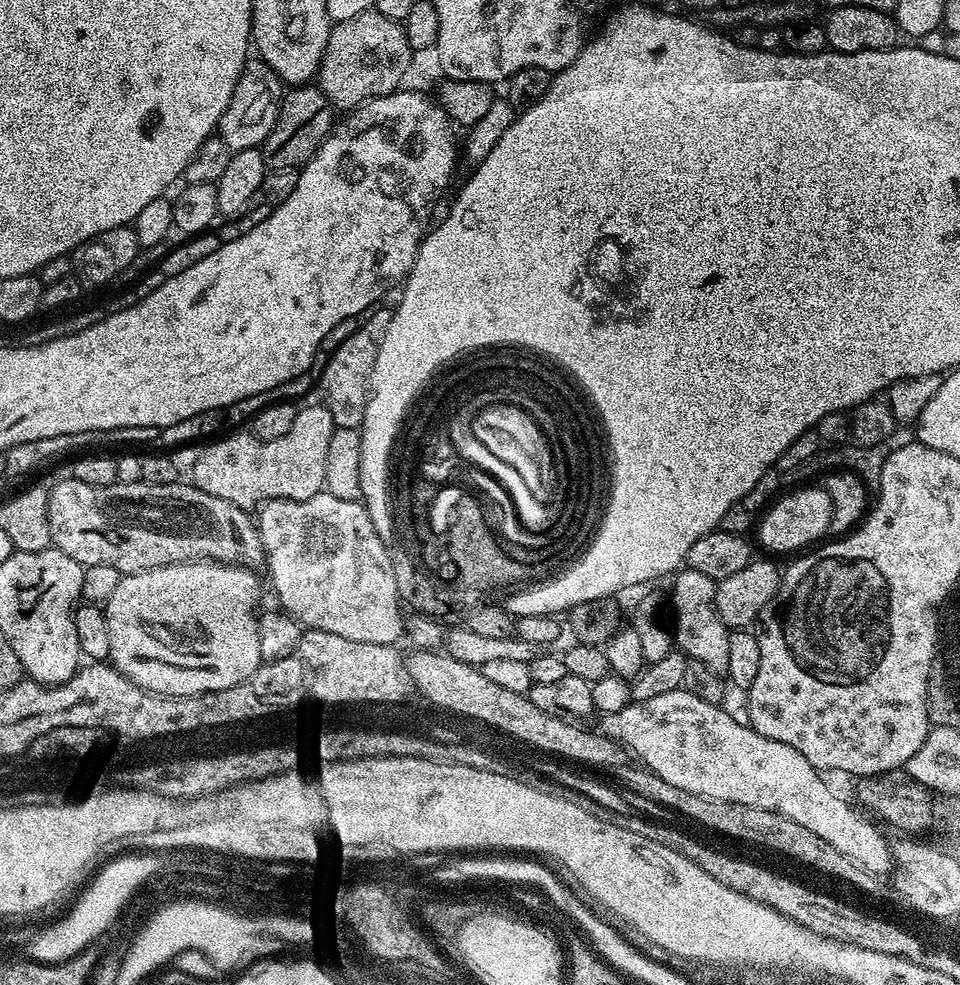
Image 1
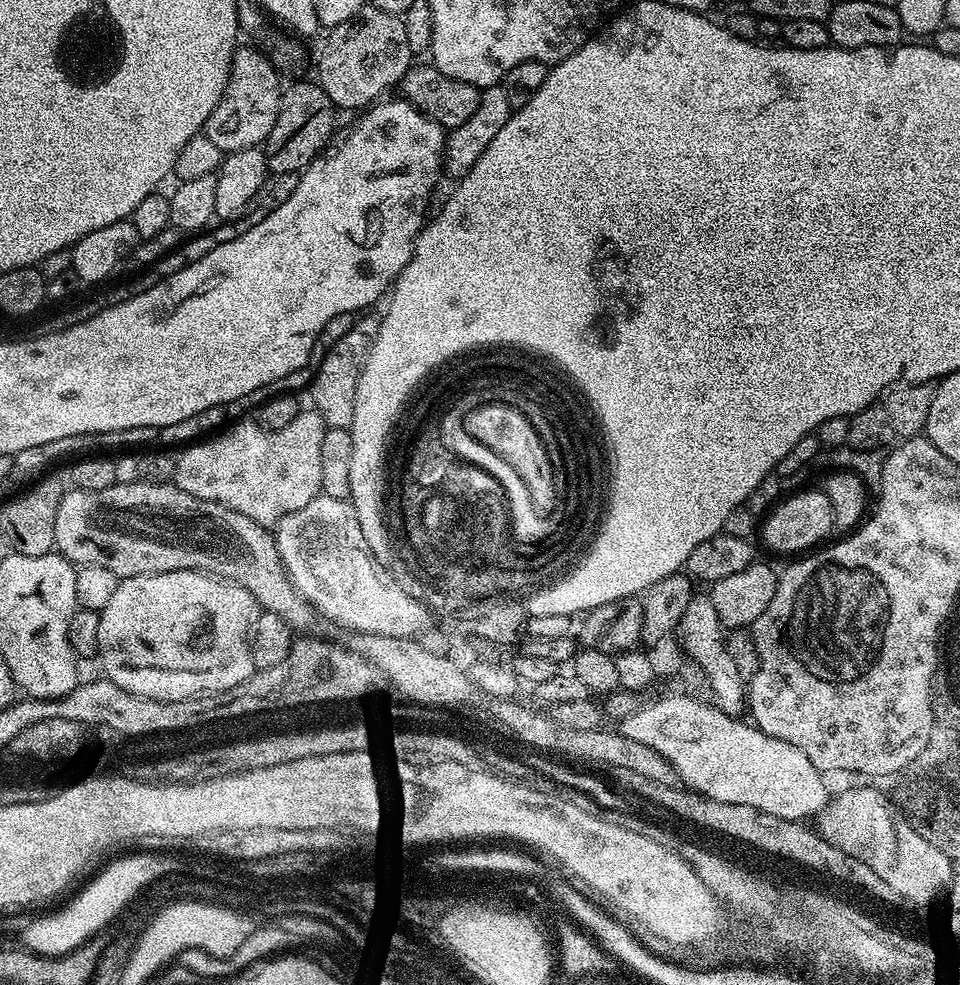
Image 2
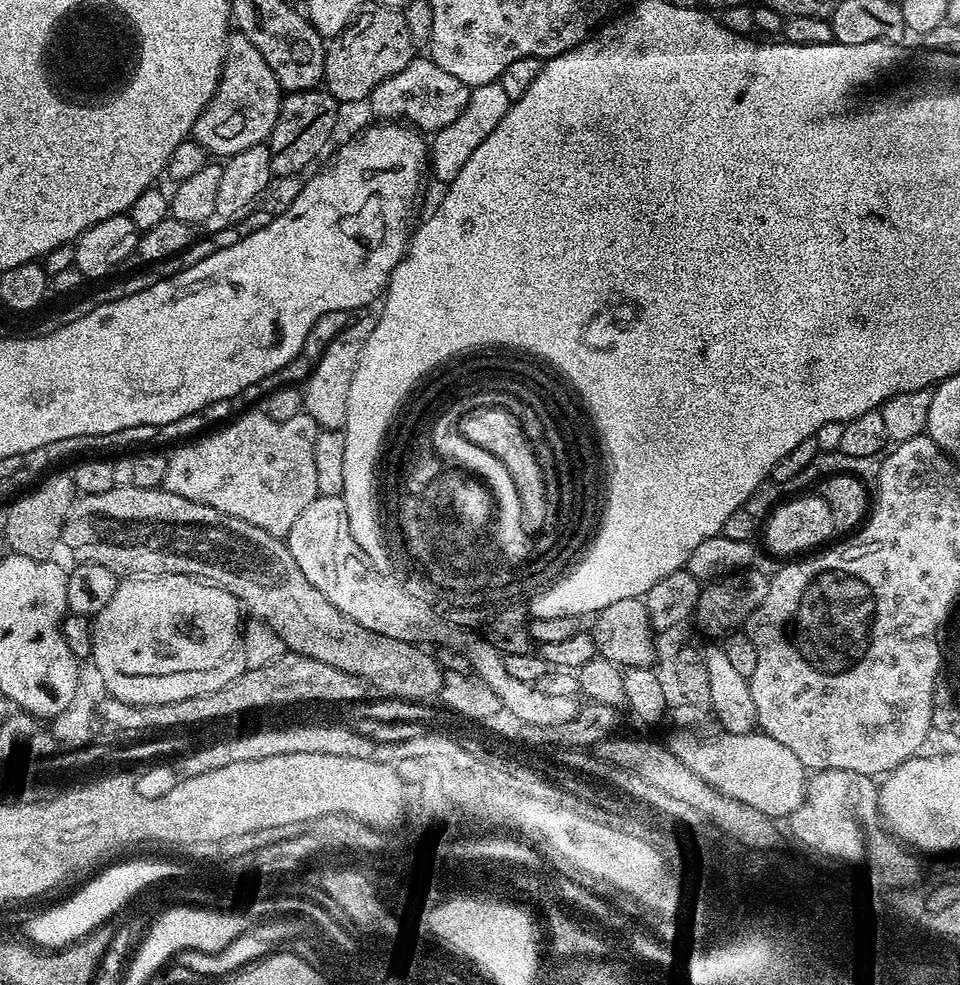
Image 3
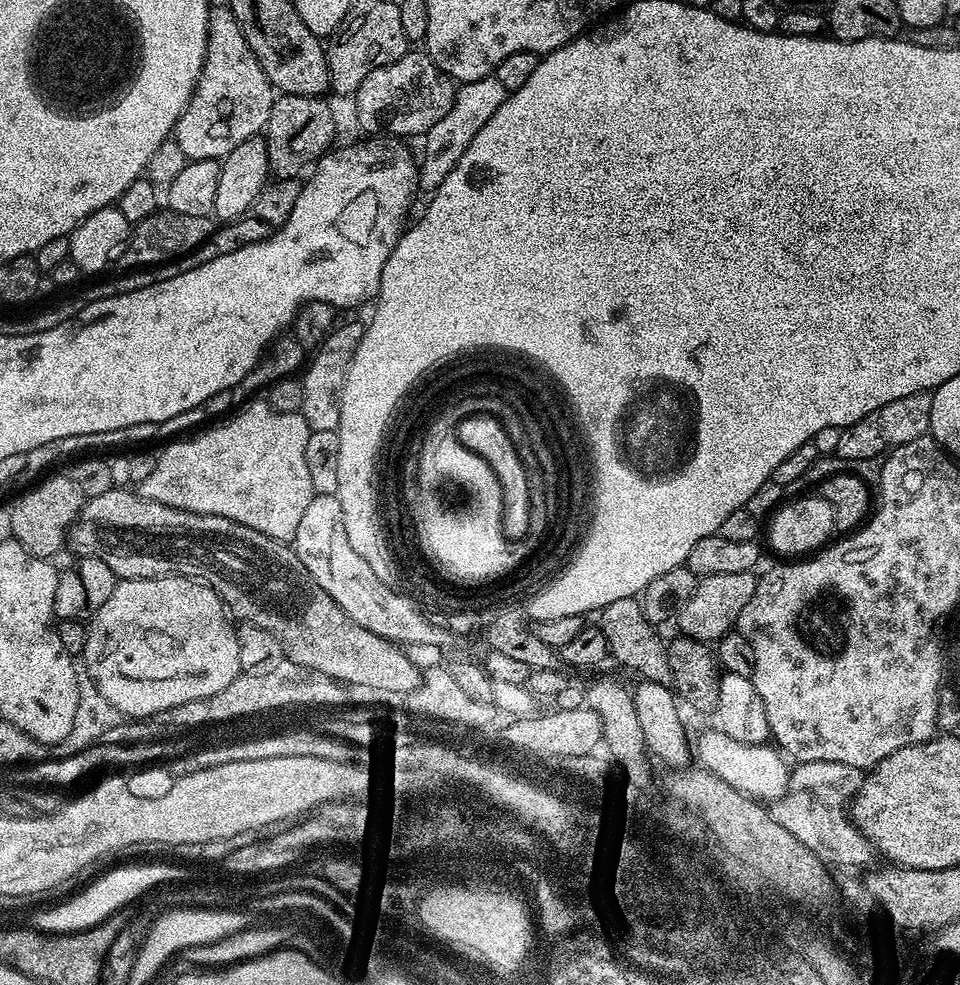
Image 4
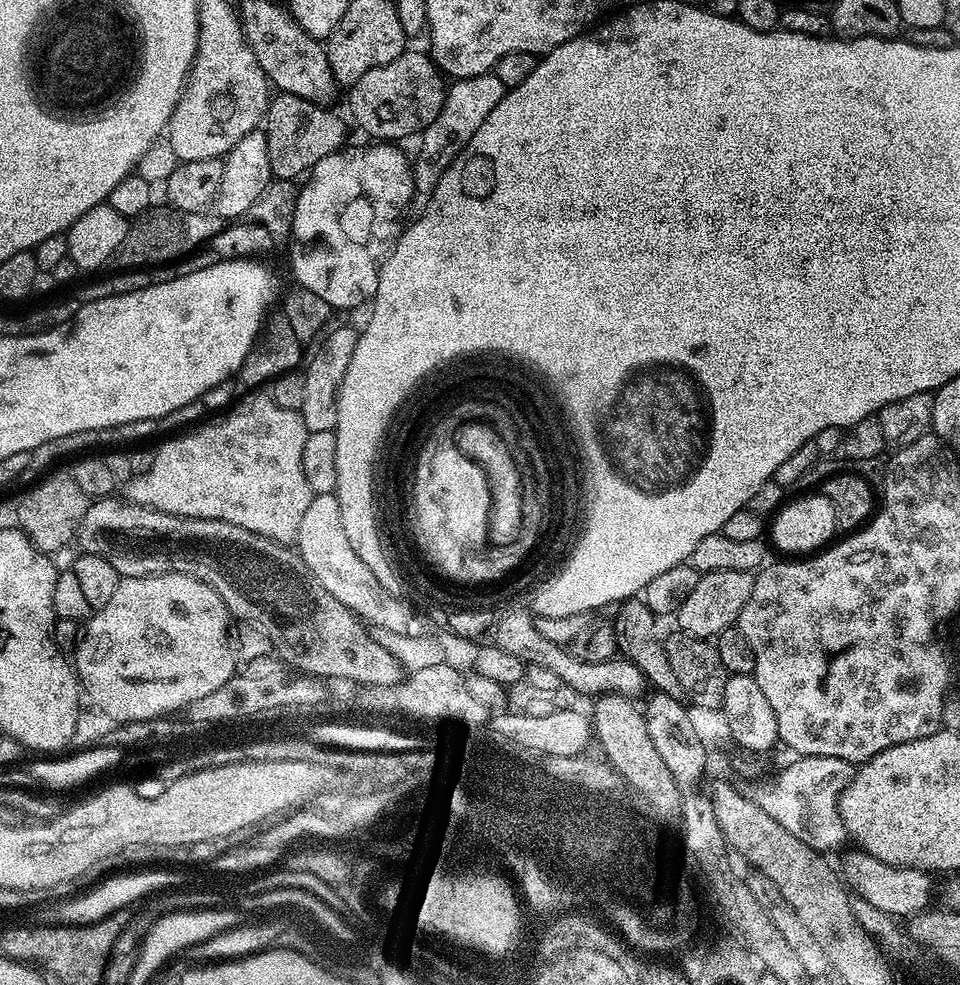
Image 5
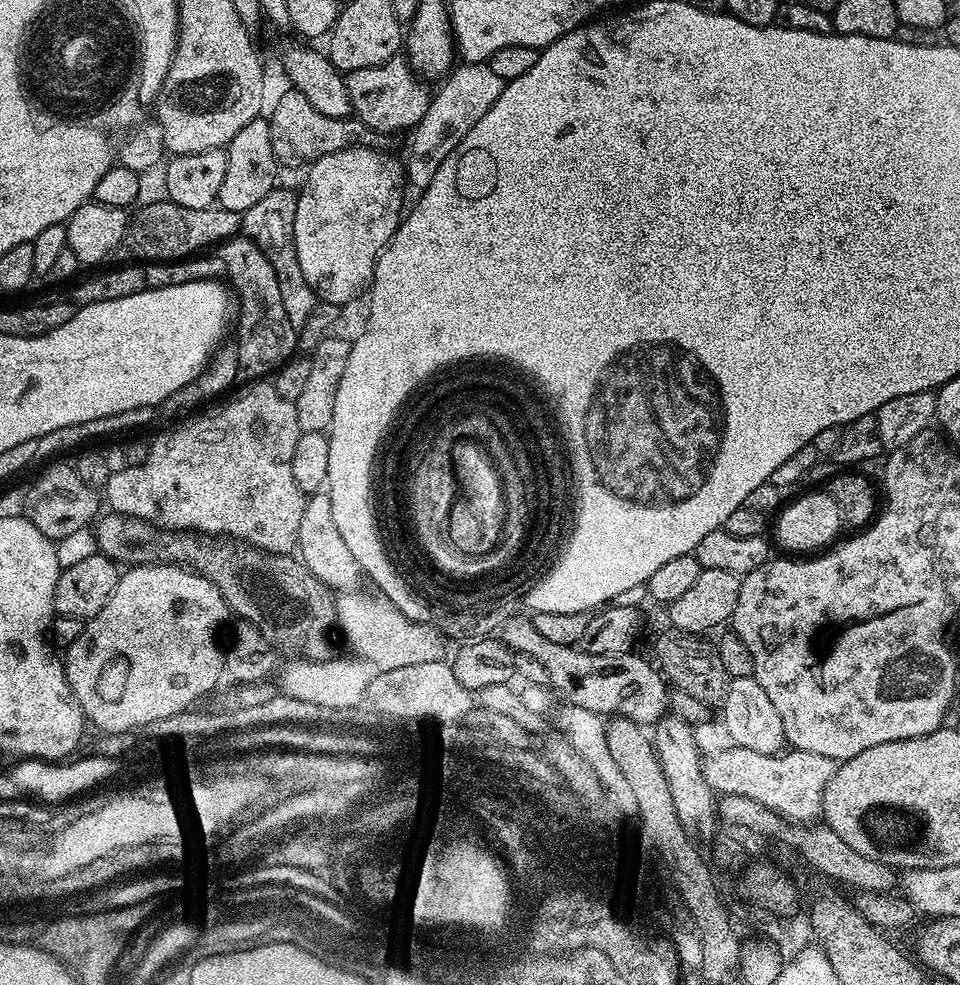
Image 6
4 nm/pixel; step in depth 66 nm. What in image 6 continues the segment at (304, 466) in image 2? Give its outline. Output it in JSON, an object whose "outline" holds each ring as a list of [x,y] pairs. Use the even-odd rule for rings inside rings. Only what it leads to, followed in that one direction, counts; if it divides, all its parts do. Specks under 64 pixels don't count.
{"outline":[[[265,378],[237,387],[227,398],[204,411],[208,410],[201,416],[193,415],[189,424],[174,429],[169,436],[153,439],[142,466],[117,467],[102,489],[107,507],[109,504],[117,516],[144,520],[161,530],[231,538],[242,544],[253,544],[263,552],[291,553],[300,538],[306,499],[306,493],[298,490],[298,482],[294,482],[290,471],[294,446],[298,446],[301,434],[295,403],[282,398],[274,390],[271,379]]]}

